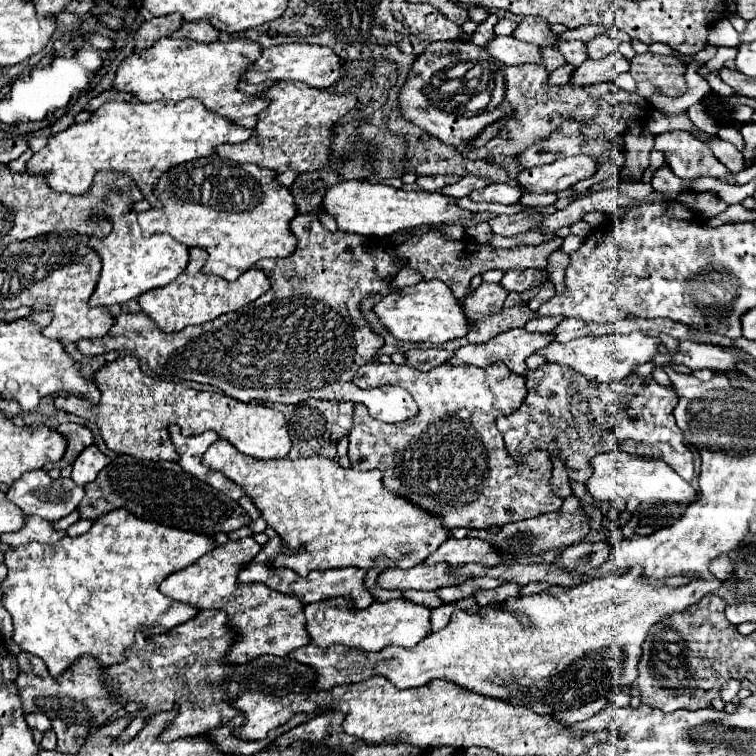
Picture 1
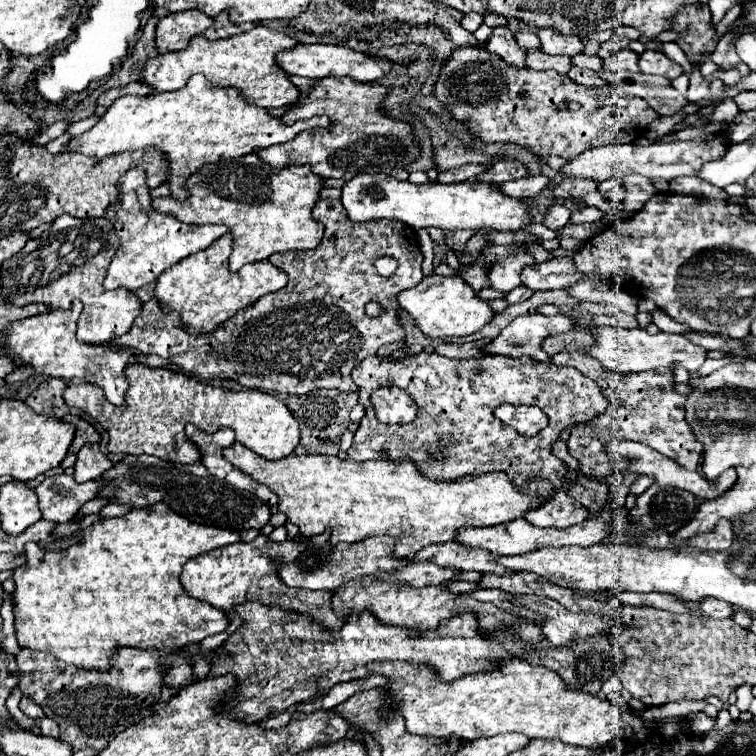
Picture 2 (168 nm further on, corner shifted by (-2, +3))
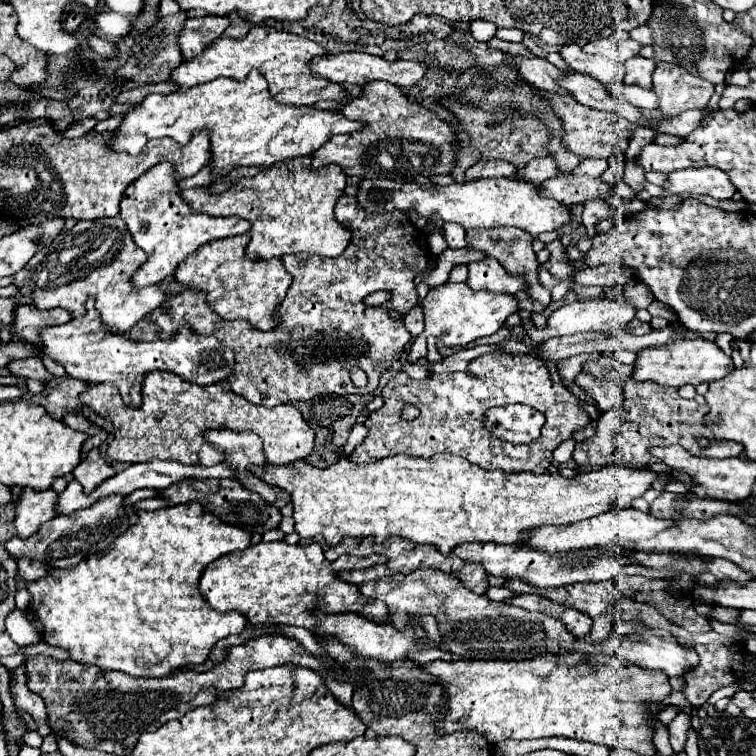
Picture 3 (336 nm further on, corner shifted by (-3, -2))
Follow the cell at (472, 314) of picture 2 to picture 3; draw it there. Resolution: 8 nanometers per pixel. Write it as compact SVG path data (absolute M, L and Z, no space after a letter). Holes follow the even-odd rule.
M445 283L429 289L421 307L425 315L425 337L437 337L445 347L465 347L479 337L493 335L499 327L503 327L505 319L519 309L513 295L473 291L467 283Z

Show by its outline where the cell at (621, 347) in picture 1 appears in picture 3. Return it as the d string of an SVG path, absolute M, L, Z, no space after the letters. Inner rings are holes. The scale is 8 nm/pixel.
M703 337L687 341L687 339L675 339L665 345L645 347L637 351L637 359L633 363L633 379L635 381L655 381L659 385L669 387L681 387L681 385L699 385L705 381L715 381L725 377L733 369L733 361L729 355L721 351L717 343L711 343Z

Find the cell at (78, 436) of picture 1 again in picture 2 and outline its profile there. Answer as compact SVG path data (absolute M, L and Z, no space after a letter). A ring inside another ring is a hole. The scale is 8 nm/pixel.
M66 416L64 420L66 420L66 422L72 422L72 424L76 426L76 436L74 436L74 442L72 442L72 446L70 446L70 454L78 454L84 444L100 442L100 434L98 434L98 432L94 430L94 426L90 426L84 418Z

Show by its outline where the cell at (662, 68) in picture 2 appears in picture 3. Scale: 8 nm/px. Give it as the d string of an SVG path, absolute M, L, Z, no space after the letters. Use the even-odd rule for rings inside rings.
M659 61L653 73L653 91L659 97L661 113L665 117L673 117L687 110L704 110L715 86L687 73L687 69L681 69L679 65Z

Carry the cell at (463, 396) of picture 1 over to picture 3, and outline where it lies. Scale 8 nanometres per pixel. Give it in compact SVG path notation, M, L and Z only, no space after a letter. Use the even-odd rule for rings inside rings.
M481 355L471 361L463 373L429 373L427 379L415 381L407 373L399 371L381 391L383 407L365 419L369 435L351 453L353 463L375 463L389 455L437 455L451 453L465 457L473 463L483 463L487 469L503 471L531 471L543 473L549 469L553 457L551 451L571 433L583 429L591 419L579 409L579 399L561 383L551 377L551 371L543 359L531 355ZM523 403L545 415L543 437L527 445L513 445L503 439L495 439L485 431L483 415L491 407ZM407 405L415 405L421 415L413 421L405 421L401 411Z

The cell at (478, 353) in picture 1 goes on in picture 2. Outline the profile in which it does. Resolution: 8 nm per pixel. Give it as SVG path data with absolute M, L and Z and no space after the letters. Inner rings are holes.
M528 314L514 318L496 340L486 346L488 354L506 354L506 356L532 356L538 362L551 362L551 357L540 348L546 336L562 334L574 328L578 320L572 314Z

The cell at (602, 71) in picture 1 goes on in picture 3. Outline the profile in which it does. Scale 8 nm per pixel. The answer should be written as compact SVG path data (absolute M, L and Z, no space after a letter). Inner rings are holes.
M631 57L625 63L625 83L629 85L639 85L643 89L651 89L651 73L655 69L655 59L645 59L645 57Z

